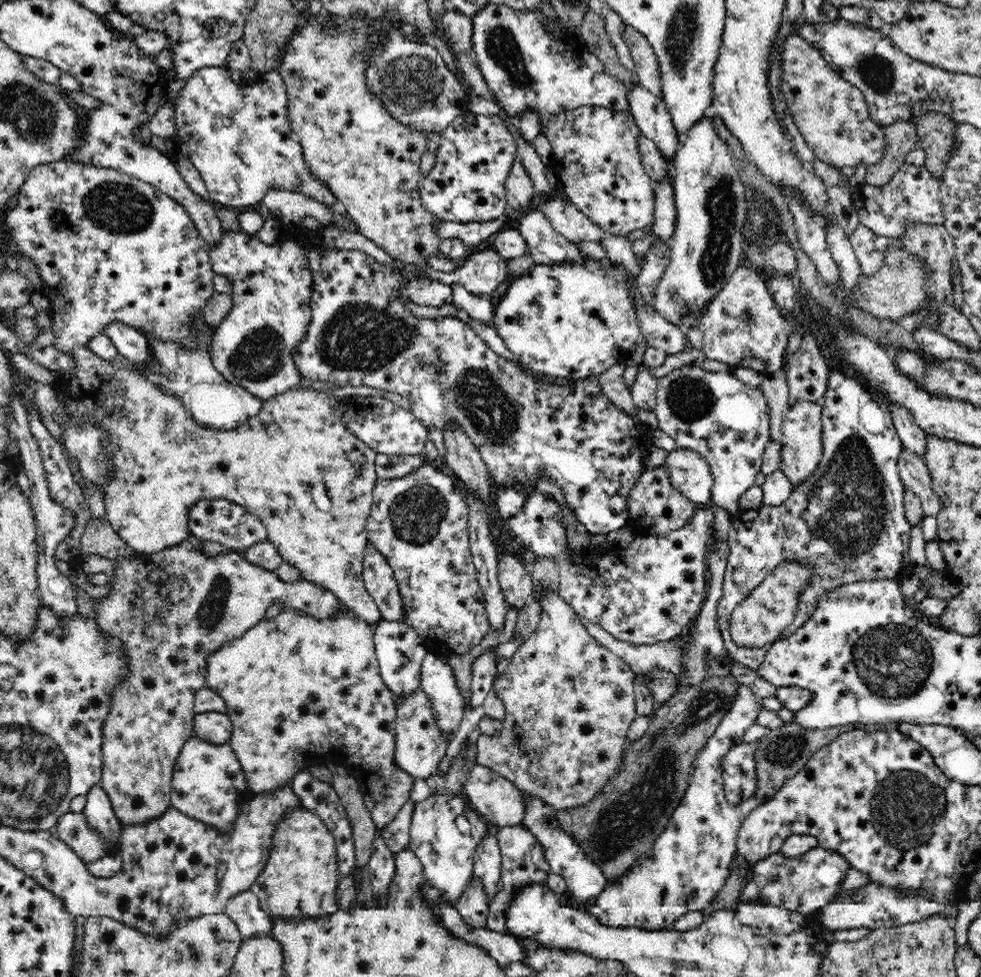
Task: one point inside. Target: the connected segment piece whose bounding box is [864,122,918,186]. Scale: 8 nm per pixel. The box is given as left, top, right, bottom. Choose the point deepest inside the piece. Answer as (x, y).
(903, 137)

